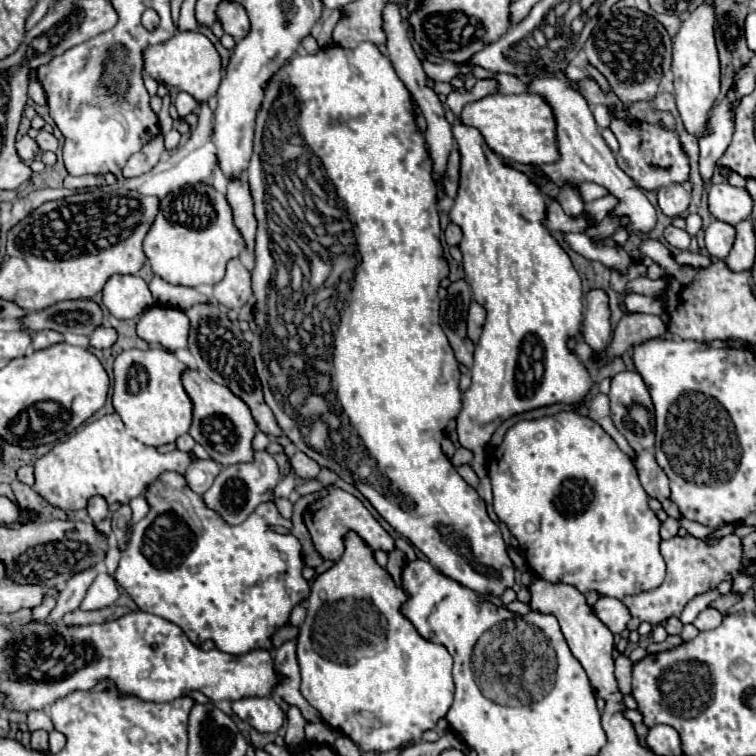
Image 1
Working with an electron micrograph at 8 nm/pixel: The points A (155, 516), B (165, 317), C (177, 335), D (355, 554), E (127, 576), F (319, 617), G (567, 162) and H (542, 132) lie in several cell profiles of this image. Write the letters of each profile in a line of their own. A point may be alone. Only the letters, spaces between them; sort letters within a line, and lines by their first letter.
A E
B C
D F
G
H

